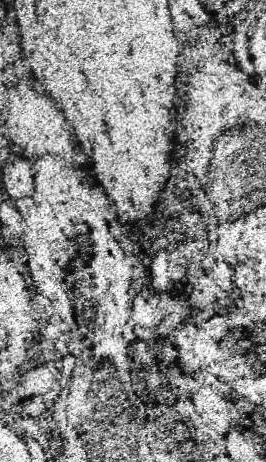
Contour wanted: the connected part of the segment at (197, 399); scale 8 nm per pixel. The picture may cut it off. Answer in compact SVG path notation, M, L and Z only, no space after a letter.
M199 385L199 389L191 395L191 405L209 429L213 429L215 433L225 433L227 413L229 413L229 403L227 401L219 399L207 387Z

